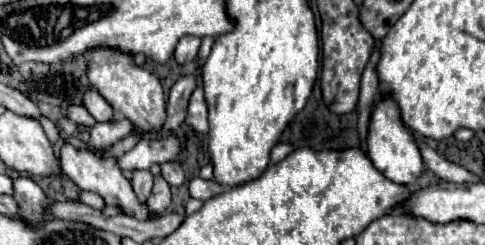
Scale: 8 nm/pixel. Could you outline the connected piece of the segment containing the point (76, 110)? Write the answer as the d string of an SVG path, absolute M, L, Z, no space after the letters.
M70 104L70 106L66 108L66 116L68 116L72 122L76 122L76 124L84 124L84 126L94 126L94 124L96 124L96 120L88 114L88 110L86 110L84 106Z

